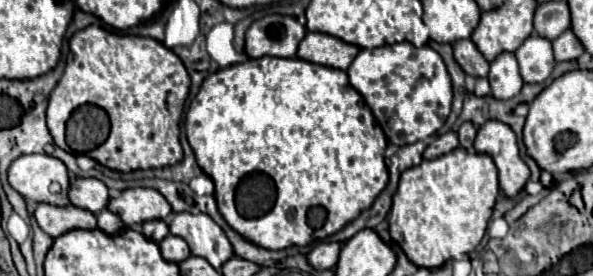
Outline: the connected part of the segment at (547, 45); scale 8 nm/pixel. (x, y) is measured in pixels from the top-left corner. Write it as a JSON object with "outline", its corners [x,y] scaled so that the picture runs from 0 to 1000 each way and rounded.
{"outline":[[[904,123],[890,130],[884,159],[867,188],[877,275],[887,304],[911,304],[917,297],[934,246],[934,196],[931,196],[931,152],[921,138],[911,138]]]}

